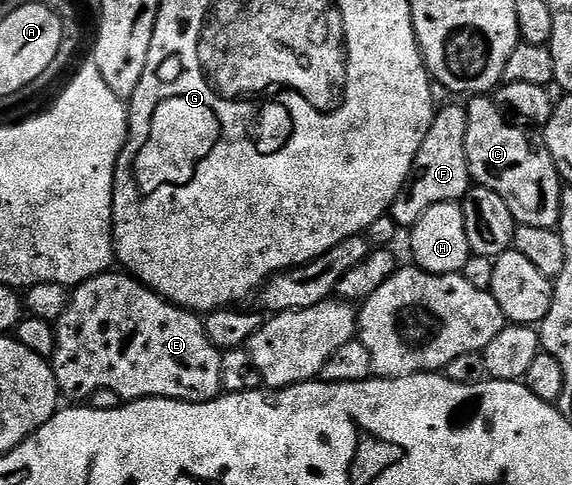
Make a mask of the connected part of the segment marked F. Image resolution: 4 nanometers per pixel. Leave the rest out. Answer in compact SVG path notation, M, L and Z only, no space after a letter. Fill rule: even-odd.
M446 107L435 114L432 125L428 129L428 137L420 145L420 153L416 153L414 168L406 178L406 184L396 193L394 203L388 212L389 218L399 228L409 229L424 217L432 205L441 203L457 203L462 200L472 186L470 170L464 153L464 133L466 132L466 108Z

